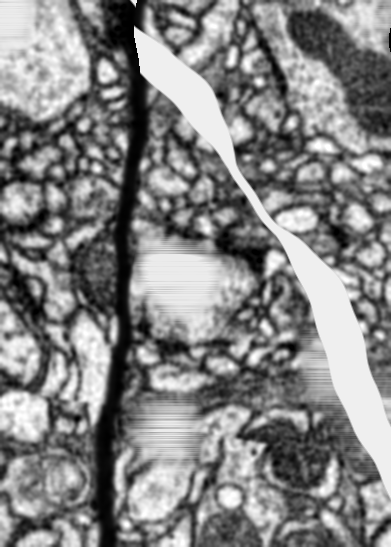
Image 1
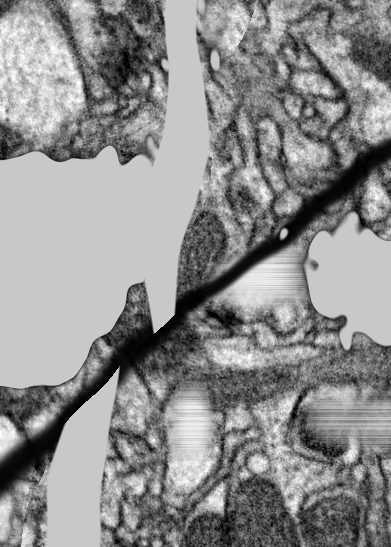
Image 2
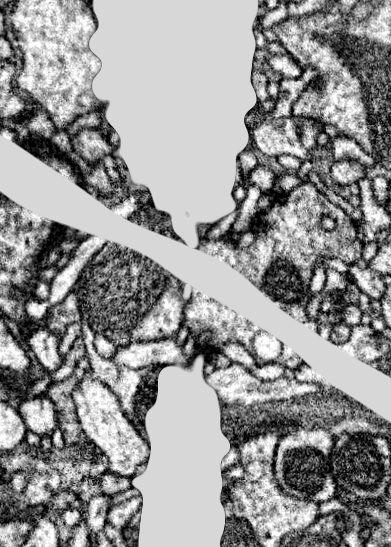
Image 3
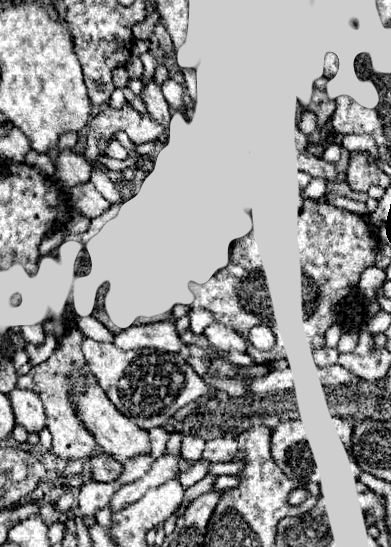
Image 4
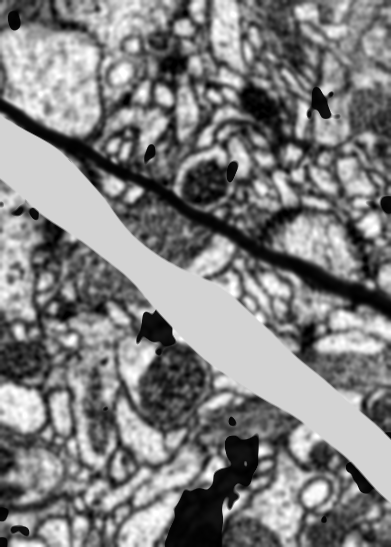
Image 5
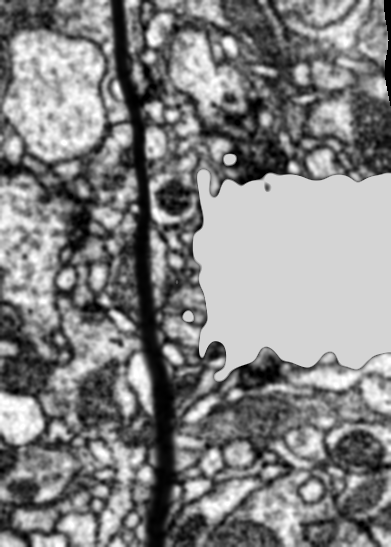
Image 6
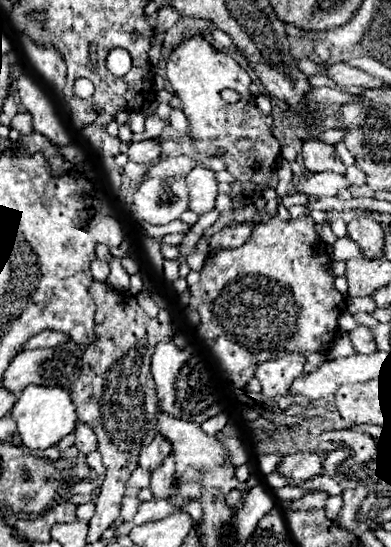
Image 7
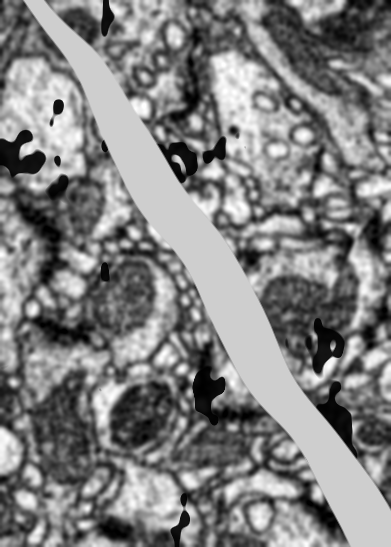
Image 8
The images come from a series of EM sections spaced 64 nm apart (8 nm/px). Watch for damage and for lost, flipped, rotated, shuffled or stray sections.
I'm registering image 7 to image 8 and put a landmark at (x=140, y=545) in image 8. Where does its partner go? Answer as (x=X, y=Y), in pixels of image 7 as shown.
(x=197, y=514)

